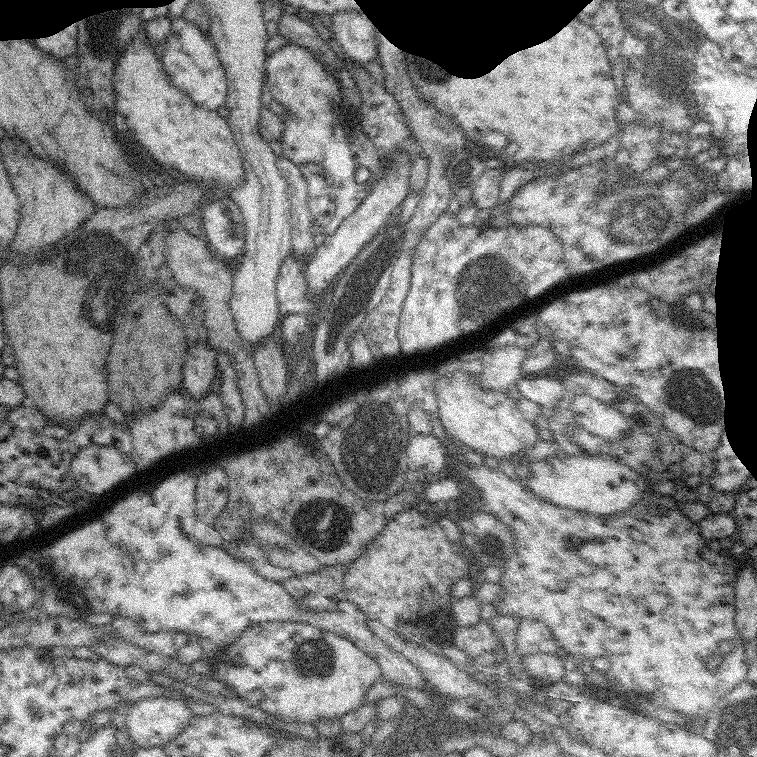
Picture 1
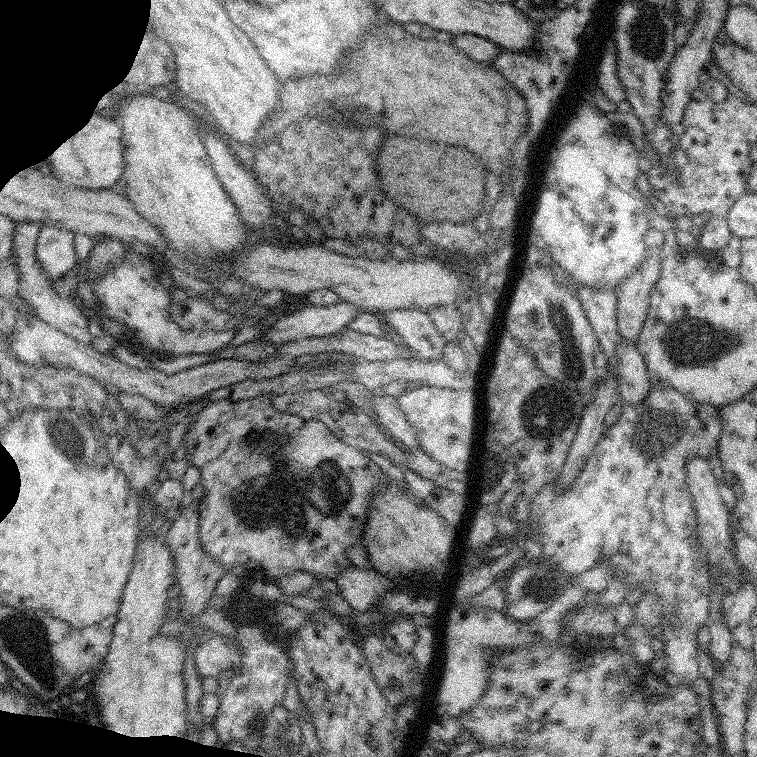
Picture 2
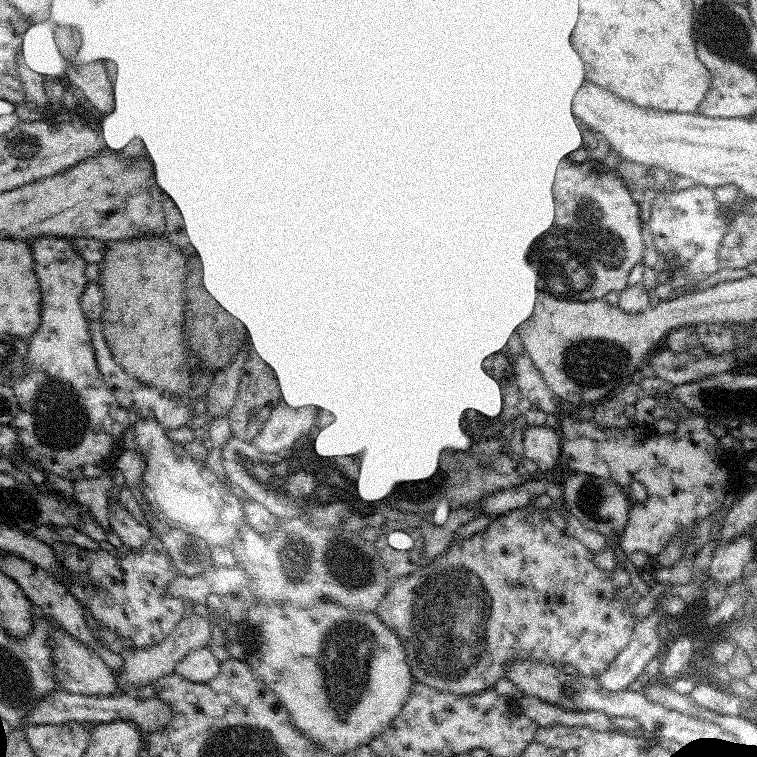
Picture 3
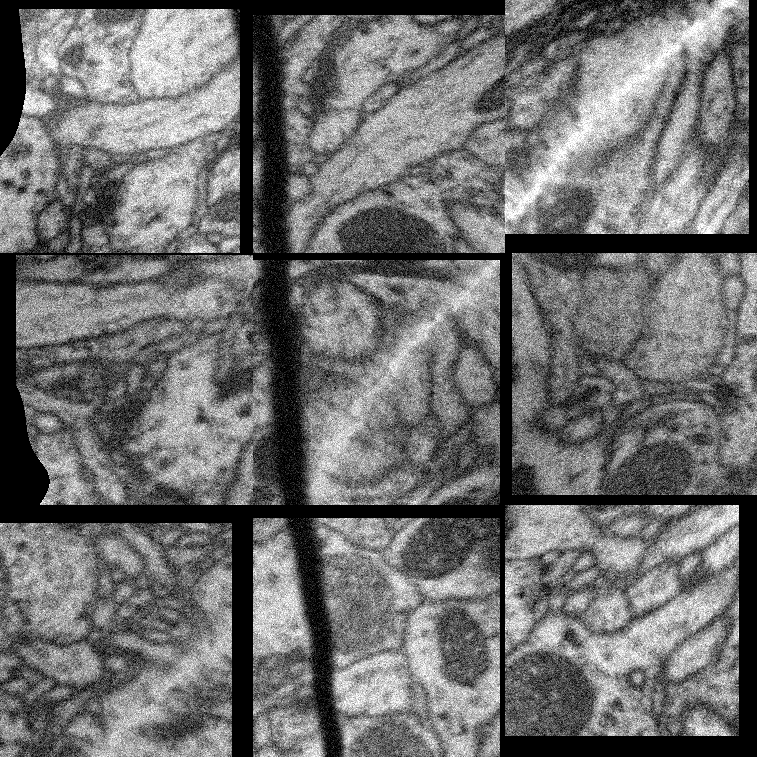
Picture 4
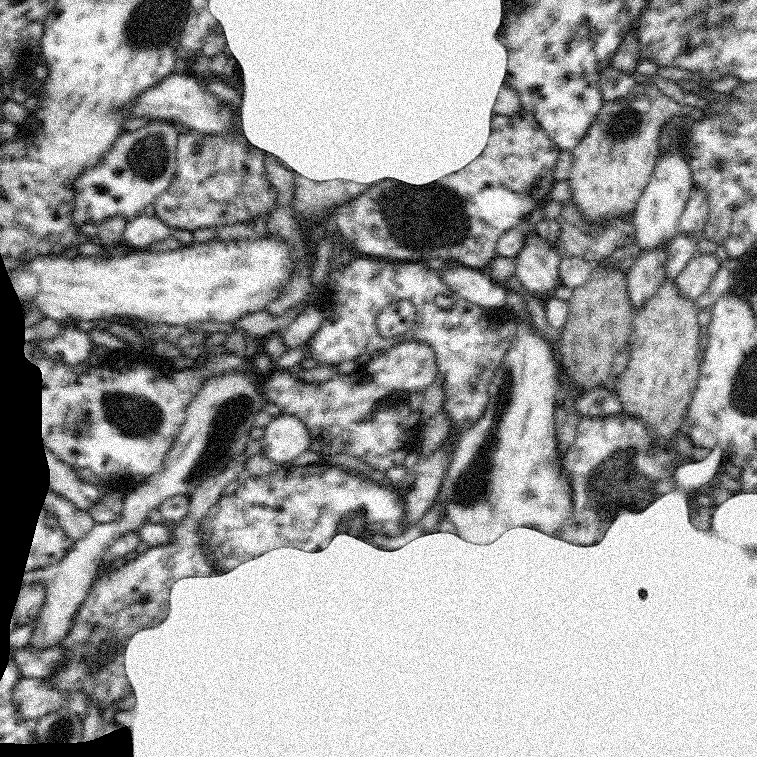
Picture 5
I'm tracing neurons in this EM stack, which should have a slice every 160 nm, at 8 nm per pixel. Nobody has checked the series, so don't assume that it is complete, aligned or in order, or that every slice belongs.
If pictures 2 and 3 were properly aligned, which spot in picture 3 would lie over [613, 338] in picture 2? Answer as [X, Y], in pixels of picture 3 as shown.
[337, 560]

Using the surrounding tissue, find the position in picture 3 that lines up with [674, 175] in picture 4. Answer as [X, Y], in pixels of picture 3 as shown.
[154, 227]

